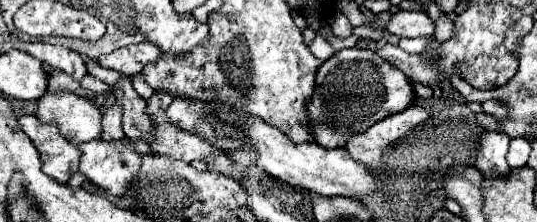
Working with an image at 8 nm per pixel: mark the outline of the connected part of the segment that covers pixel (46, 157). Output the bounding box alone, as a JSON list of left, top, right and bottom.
[18,115,78,183]

